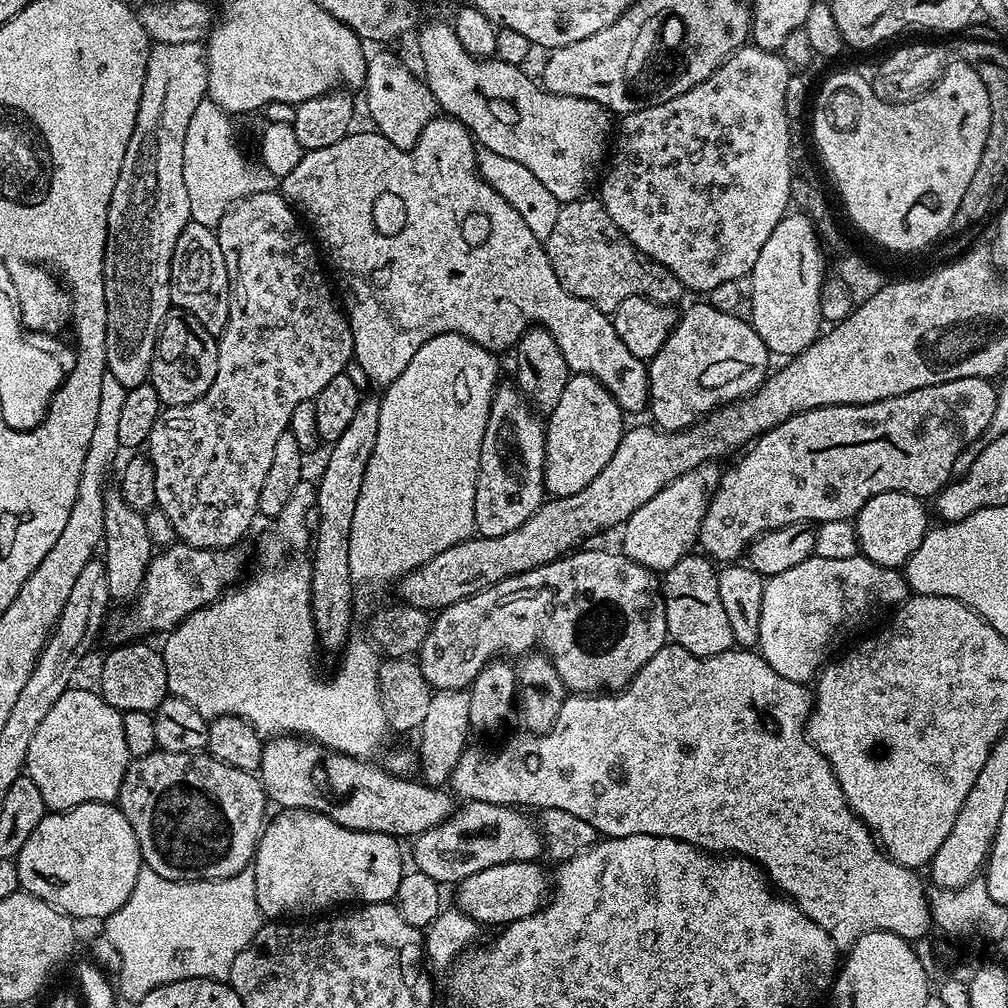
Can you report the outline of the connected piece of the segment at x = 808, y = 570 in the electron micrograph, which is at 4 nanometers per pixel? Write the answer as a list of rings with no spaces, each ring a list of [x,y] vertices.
[[[813,554],[806,562],[765,579],[758,651],[782,678],[804,684],[829,663],[828,651],[842,643],[855,624],[878,611],[880,604],[899,606],[909,595],[903,571],[878,566],[863,554],[854,558],[822,558]]]

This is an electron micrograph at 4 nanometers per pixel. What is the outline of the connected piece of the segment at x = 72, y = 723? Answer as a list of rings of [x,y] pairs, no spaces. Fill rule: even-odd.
[[[73,686],[67,688],[50,706],[46,718],[38,726],[34,738],[30,738],[30,750],[26,750],[24,772],[42,793],[45,809],[65,812],[79,804],[107,804],[120,795],[122,778],[126,774],[130,757],[126,750],[126,738],[122,734],[122,713],[110,706],[99,691]]]

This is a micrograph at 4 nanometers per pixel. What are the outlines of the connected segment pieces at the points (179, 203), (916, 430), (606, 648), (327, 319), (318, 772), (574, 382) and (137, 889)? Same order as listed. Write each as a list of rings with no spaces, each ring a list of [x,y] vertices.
[[[166,42],[152,44],[148,50],[146,62],[146,78],[142,82],[142,98],[138,102],[138,114],[134,134],[130,134],[130,146],[126,146],[126,158],[122,158],[122,171],[118,174],[118,182],[114,182],[114,194],[110,194],[110,210],[108,211],[108,225],[106,226],[106,250],[104,251],[104,289],[106,290],[106,362],[107,375],[118,378],[126,389],[137,387],[149,379],[148,371],[152,365],[152,355],[156,345],[156,335],[160,323],[172,304],[170,294],[170,262],[174,254],[174,242],[178,242],[178,234],[190,223],[190,197],[186,195],[186,178],[182,178],[182,154],[186,146],[186,126],[190,126],[190,118],[194,118],[194,110],[206,99],[208,91],[208,65],[206,63],[206,48],[203,43],[194,42]]]
[[[982,376],[978,378],[954,378],[950,382],[928,384],[924,388],[907,392],[901,396],[895,396],[889,400],[879,400],[873,404],[835,404],[834,406],[826,406],[825,408],[812,408],[808,412],[800,412],[797,416],[791,416],[786,422],[782,422],[778,426],[771,428],[769,432],[764,432],[761,436],[757,436],[751,447],[743,453],[745,456],[729,472],[727,469],[721,475],[720,485],[713,492],[712,498],[708,502],[706,514],[702,518],[700,538],[698,541],[699,547],[713,561],[736,562],[747,553],[749,543],[764,532],[770,532],[773,528],[785,528],[787,524],[800,526],[805,522],[812,522],[808,520],[816,520],[815,522],[852,520],[859,514],[862,506],[870,497],[877,496],[883,492],[905,492],[911,496],[919,496],[921,498],[935,497],[953,479],[954,473],[952,471],[956,468],[956,459],[979,436],[981,438],[985,435],[987,428],[990,426],[990,420],[994,415],[996,391],[997,385],[991,379]]]
[[[592,548],[589,552],[580,552],[584,550],[573,550],[566,556],[561,556],[559,560],[538,566],[529,572],[523,572],[517,576],[506,578],[478,594],[474,594],[465,600],[454,602],[450,606],[439,609],[432,616],[432,625],[426,634],[426,642],[422,642],[418,653],[418,663],[422,674],[425,675],[426,682],[432,690],[440,691],[458,691],[460,689],[469,689],[478,678],[478,674],[484,667],[491,664],[497,658],[512,658],[508,656],[523,657],[525,654],[541,648],[545,656],[549,656],[554,662],[554,670],[558,670],[558,678],[562,678],[565,689],[572,694],[600,694],[605,690],[619,690],[626,687],[630,681],[662,650],[664,645],[669,643],[668,631],[666,630],[666,606],[664,605],[664,594],[661,581],[657,573],[652,569],[634,562],[630,557],[624,555],[623,551],[616,550],[616,553],[603,552],[600,548]]]
[[[279,191],[255,192],[242,198],[228,208],[226,214],[222,214],[214,231],[218,246],[222,250],[222,258],[226,262],[228,293],[230,294],[230,314],[223,332],[218,337],[218,374],[214,378],[214,382],[210,382],[210,390],[206,390],[206,394],[202,394],[202,398],[182,406],[165,407],[157,421],[154,422],[146,443],[146,455],[154,468],[156,507],[162,510],[162,514],[166,514],[166,518],[170,518],[170,526],[174,526],[177,537],[183,543],[189,544],[191,548],[235,548],[241,543],[239,540],[247,534],[252,519],[257,519],[258,494],[262,490],[262,482],[266,478],[266,473],[270,470],[270,461],[274,459],[274,442],[278,442],[278,438],[282,438],[282,434],[288,431],[288,423],[294,414],[294,406],[298,406],[298,402],[315,400],[322,390],[322,386],[326,386],[326,382],[330,382],[330,378],[341,375],[353,359],[352,335],[348,318],[344,315],[341,305],[334,295],[333,285],[322,267],[321,253],[318,251],[317,245],[310,239],[296,209],[284,199]]]
[[[273,736],[271,739],[265,743],[264,749],[262,750],[262,762],[260,763],[259,778],[260,785],[264,788],[264,795],[269,801],[272,800],[277,805],[277,809],[283,810],[285,808],[305,808],[311,812],[320,812],[324,816],[330,817],[334,822],[338,822],[342,826],[347,828],[353,828],[359,832],[381,832],[387,836],[394,836],[397,838],[405,838],[404,836],[409,836],[409,838],[415,838],[422,835],[426,830],[430,830],[434,826],[441,824],[443,820],[447,820],[449,816],[452,815],[454,811],[454,796],[451,791],[445,790],[443,787],[431,787],[419,779],[415,780],[399,780],[401,777],[399,775],[389,772],[385,767],[380,766],[378,768],[374,764],[369,762],[367,759],[361,758],[359,756],[347,756],[344,752],[333,752],[331,748],[326,748],[322,744],[317,744],[303,736]]]
[[[579,374],[569,375],[566,390],[562,390],[562,398],[558,398],[558,406],[547,413],[544,429],[544,490],[549,497],[569,496],[578,494],[578,490],[586,490],[598,474],[614,458],[614,450],[618,450],[618,442],[622,442],[626,431],[626,413],[614,402],[614,398],[602,386],[602,382],[593,376]]]
[[[141,867],[138,882],[134,882],[134,890],[130,890],[130,898],[126,898],[118,911],[106,917],[102,932],[121,955],[119,995],[123,999],[125,996],[132,1002],[139,1002],[160,984],[179,980],[227,981],[230,966],[234,966],[234,958],[238,958],[254,934],[258,934],[261,923],[251,867],[221,880],[172,880],[154,874],[154,870]]]

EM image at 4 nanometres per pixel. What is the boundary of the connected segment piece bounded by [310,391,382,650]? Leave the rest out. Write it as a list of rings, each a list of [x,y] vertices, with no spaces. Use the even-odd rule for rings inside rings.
[[[369,391],[365,393],[358,404],[346,430],[342,430],[342,438],[327,449],[328,457],[324,460],[324,469],[320,472],[320,481],[314,485],[316,502],[315,515],[320,515],[320,521],[314,524],[314,547],[310,552],[312,561],[312,581],[310,594],[312,595],[312,617],[316,631],[316,643],[321,649],[343,649],[350,639],[348,631],[352,628],[352,575],[350,574],[350,526],[354,518],[354,506],[358,506],[358,494],[362,494],[362,478],[366,474],[366,466],[370,462],[370,454],[374,454],[374,442],[378,442],[378,421],[381,413],[382,394]]]

